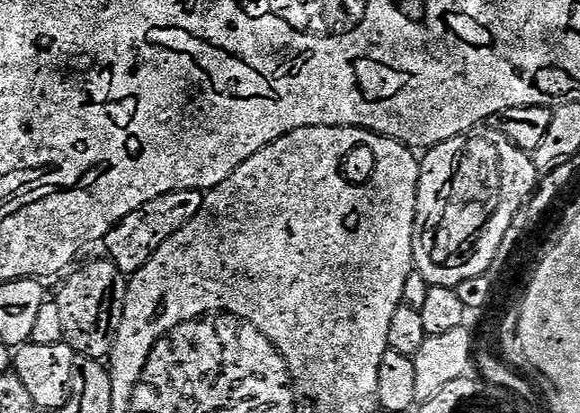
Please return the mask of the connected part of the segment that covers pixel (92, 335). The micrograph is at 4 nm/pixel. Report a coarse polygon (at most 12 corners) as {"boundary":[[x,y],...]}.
{"boundary":[[108,258],[71,271],[56,303],[64,342],[105,361],[127,277]]}

